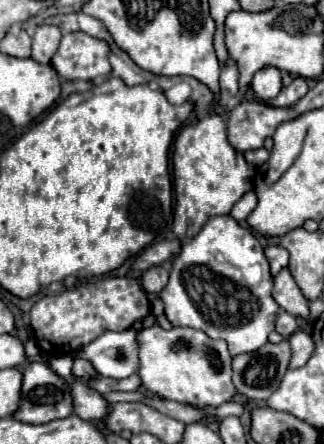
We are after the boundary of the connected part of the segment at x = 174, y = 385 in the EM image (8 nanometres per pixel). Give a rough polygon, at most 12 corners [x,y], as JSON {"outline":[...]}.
{"outline":[[138,330],[150,394],[220,406],[236,394],[224,340]]}

